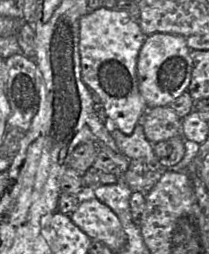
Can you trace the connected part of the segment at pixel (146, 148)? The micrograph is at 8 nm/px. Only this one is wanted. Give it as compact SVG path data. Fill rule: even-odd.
M138 123L132 134L125 135L118 128L110 133L120 151L130 161L160 164L153 144L146 138L142 123Z

